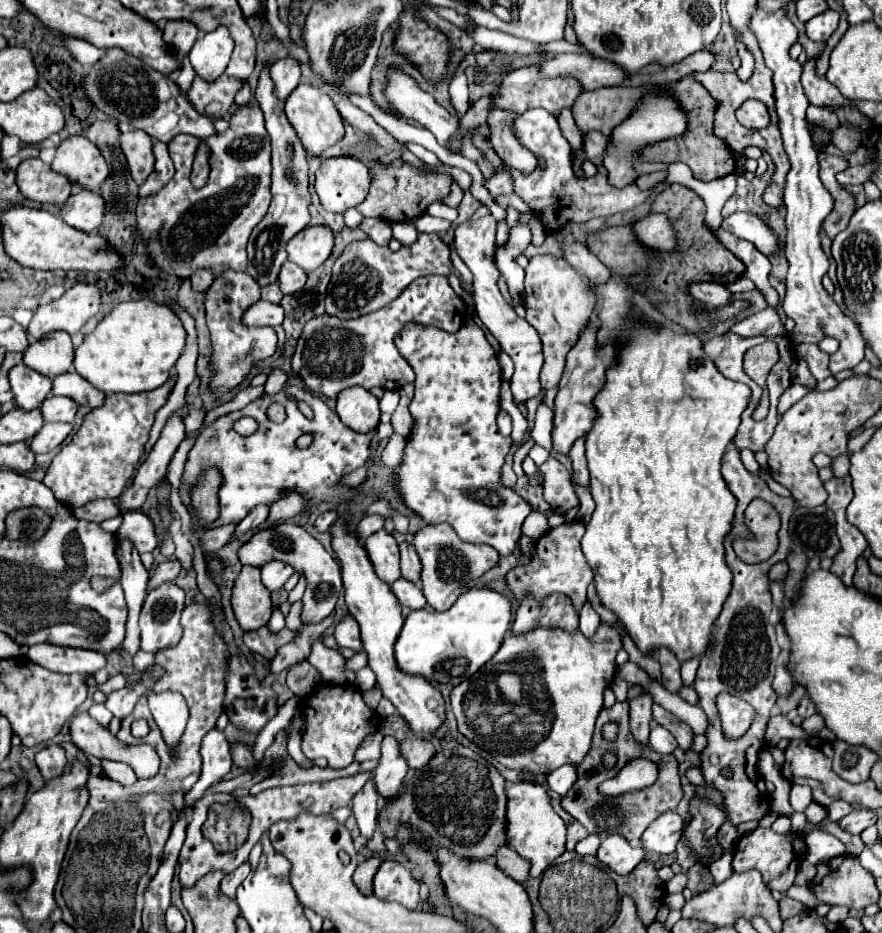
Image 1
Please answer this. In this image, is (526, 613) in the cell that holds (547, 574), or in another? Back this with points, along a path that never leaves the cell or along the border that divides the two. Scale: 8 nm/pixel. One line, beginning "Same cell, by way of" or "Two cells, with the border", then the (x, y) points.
Two cells, with the border (520, 603), (524, 601), (526, 596), (533, 596), (537, 602), (541, 602), (553, 594), (563, 593), (569, 596), (573, 603), (574, 611), (579, 615)

